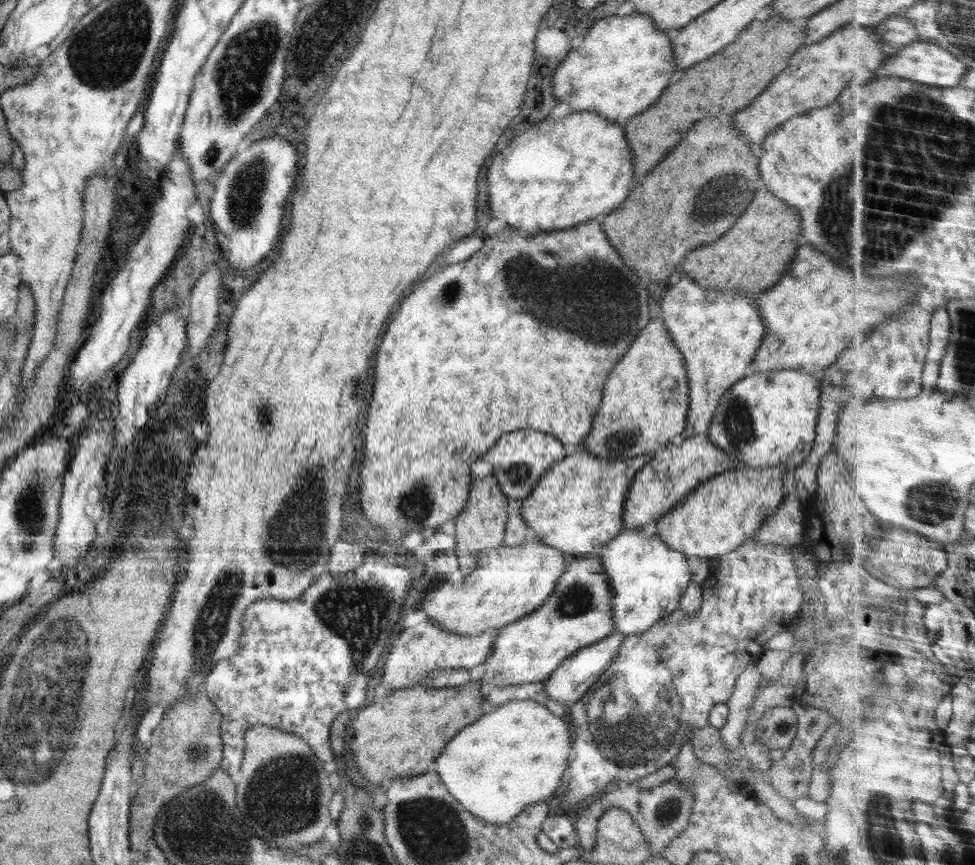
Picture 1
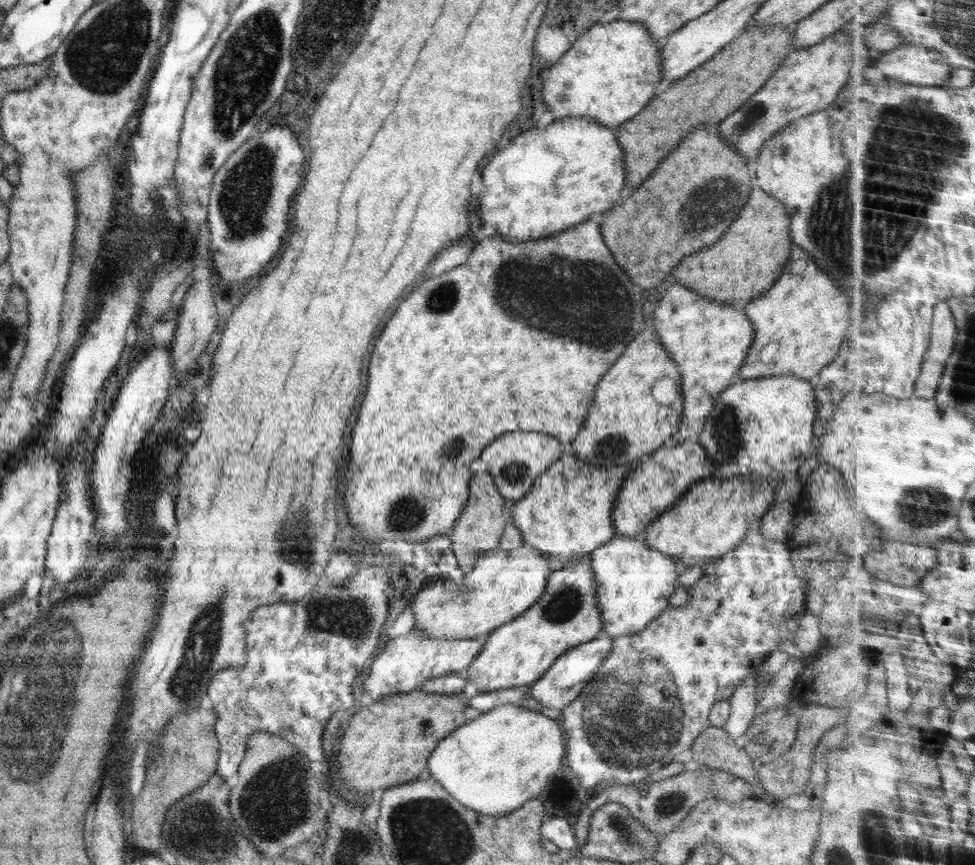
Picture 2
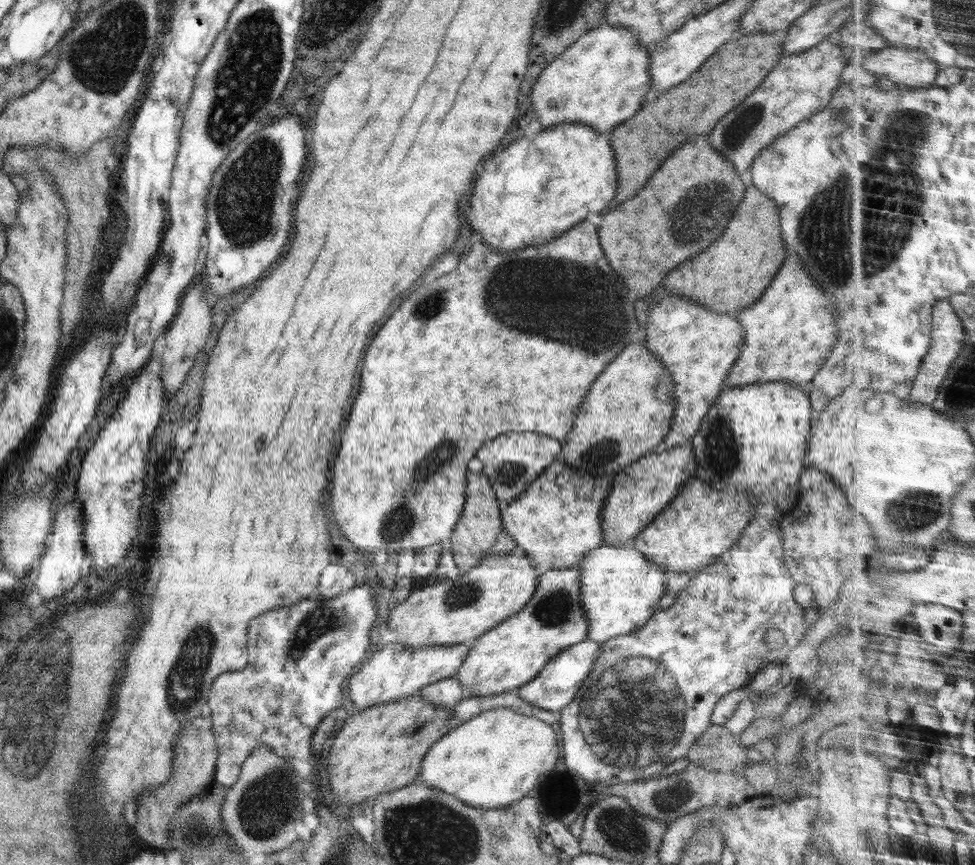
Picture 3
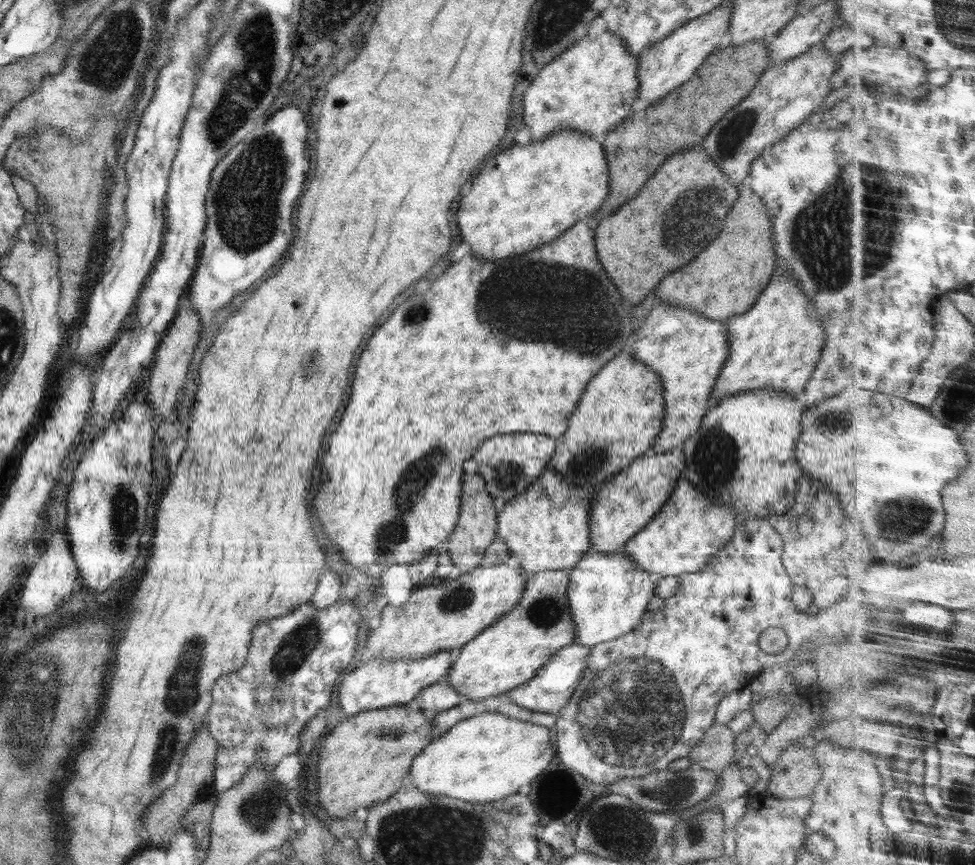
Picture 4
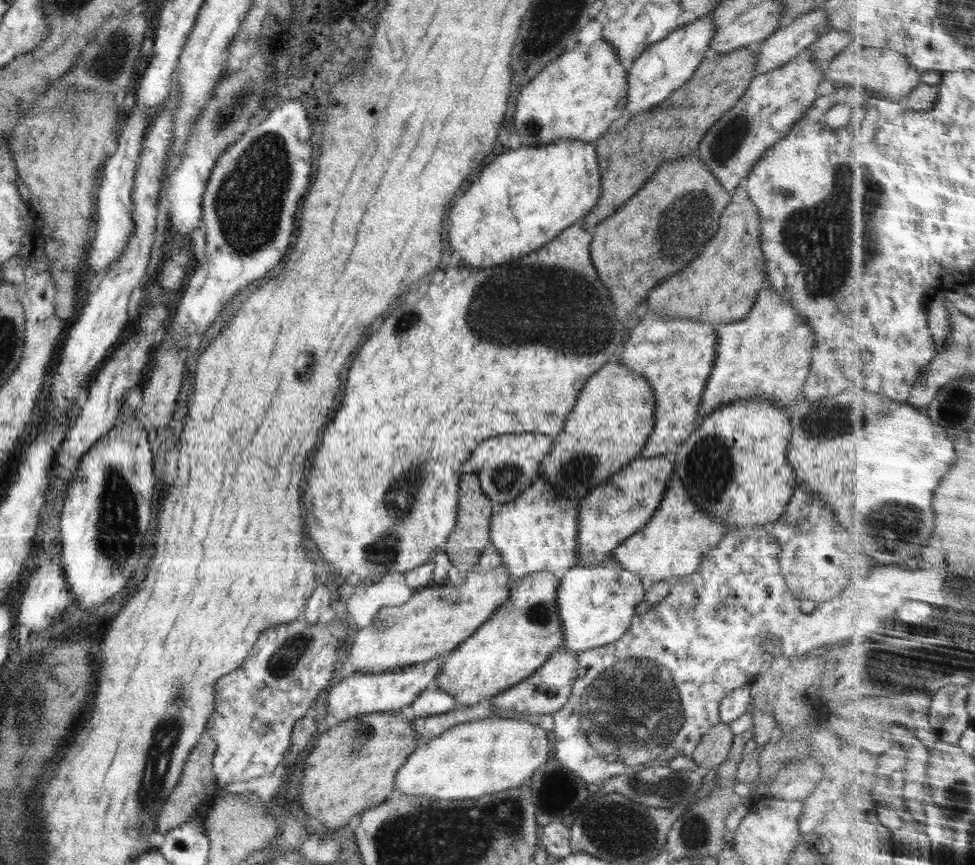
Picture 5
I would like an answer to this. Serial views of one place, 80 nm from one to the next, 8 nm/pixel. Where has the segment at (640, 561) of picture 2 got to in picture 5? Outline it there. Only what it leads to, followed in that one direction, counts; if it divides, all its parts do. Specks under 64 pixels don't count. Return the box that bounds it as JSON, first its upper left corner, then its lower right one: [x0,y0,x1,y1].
[557,557,648,653]

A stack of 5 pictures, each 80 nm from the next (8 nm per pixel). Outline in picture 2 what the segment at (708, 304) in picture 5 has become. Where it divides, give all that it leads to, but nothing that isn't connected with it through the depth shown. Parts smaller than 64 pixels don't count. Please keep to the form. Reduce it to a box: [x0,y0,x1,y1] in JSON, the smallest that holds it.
[668,186,794,307]

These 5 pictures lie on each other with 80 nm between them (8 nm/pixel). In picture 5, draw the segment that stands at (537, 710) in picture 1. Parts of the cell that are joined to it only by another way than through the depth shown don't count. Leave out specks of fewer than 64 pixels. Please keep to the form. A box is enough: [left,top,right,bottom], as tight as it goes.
[395,717,552,800]

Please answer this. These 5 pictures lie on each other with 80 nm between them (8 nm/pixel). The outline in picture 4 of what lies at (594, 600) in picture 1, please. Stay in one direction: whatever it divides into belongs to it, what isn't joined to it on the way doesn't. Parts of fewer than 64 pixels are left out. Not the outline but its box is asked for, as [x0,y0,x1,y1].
[444,570,575,702]

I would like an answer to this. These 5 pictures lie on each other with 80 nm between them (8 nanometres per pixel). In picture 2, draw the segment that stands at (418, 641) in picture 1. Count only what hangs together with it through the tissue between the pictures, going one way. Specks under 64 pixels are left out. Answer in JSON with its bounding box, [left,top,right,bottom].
[361,630,485,701]

